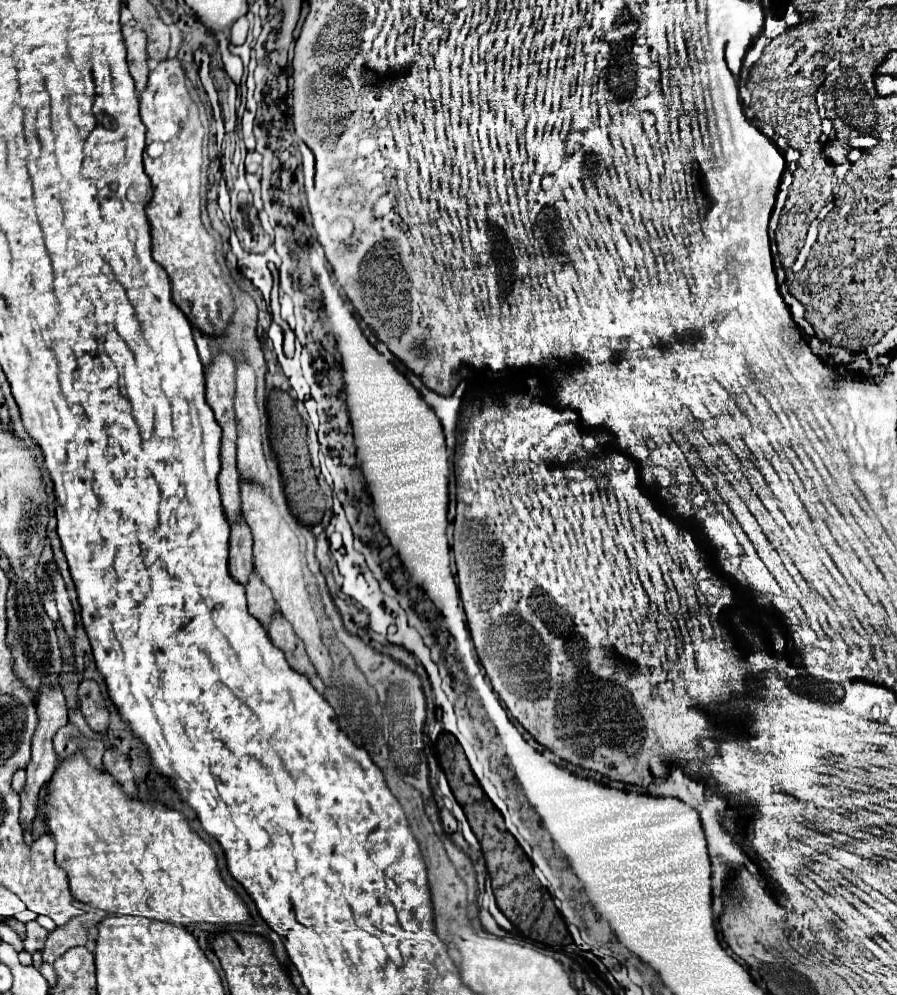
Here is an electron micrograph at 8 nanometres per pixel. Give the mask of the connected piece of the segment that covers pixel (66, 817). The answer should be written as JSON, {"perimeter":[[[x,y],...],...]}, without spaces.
{"perimeter":[[[81,754],[57,766],[49,782],[43,814],[57,842],[57,862],[67,872],[75,900],[111,916],[143,916],[185,930],[199,924],[209,924],[213,928],[253,924],[245,902],[223,882],[211,846],[189,828],[181,812],[169,810],[159,802],[143,804],[127,798],[111,774],[89,766]]]}

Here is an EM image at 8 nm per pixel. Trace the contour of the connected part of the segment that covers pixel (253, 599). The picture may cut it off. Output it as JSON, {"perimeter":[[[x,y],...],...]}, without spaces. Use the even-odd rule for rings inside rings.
{"perimeter":[[[255,570],[251,572],[249,582],[245,584],[245,592],[247,592],[249,612],[267,626],[271,622],[273,612],[275,612],[275,600],[271,596],[271,590],[263,584],[261,576]]]}

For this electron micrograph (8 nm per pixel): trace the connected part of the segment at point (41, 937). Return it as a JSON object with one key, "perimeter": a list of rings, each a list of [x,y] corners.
{"perimeter":[[[35,920],[33,922],[27,922],[27,936],[23,940],[23,946],[29,954],[33,954],[35,950],[43,950],[43,944],[45,944],[45,936],[47,936],[47,930],[41,928]]]}

